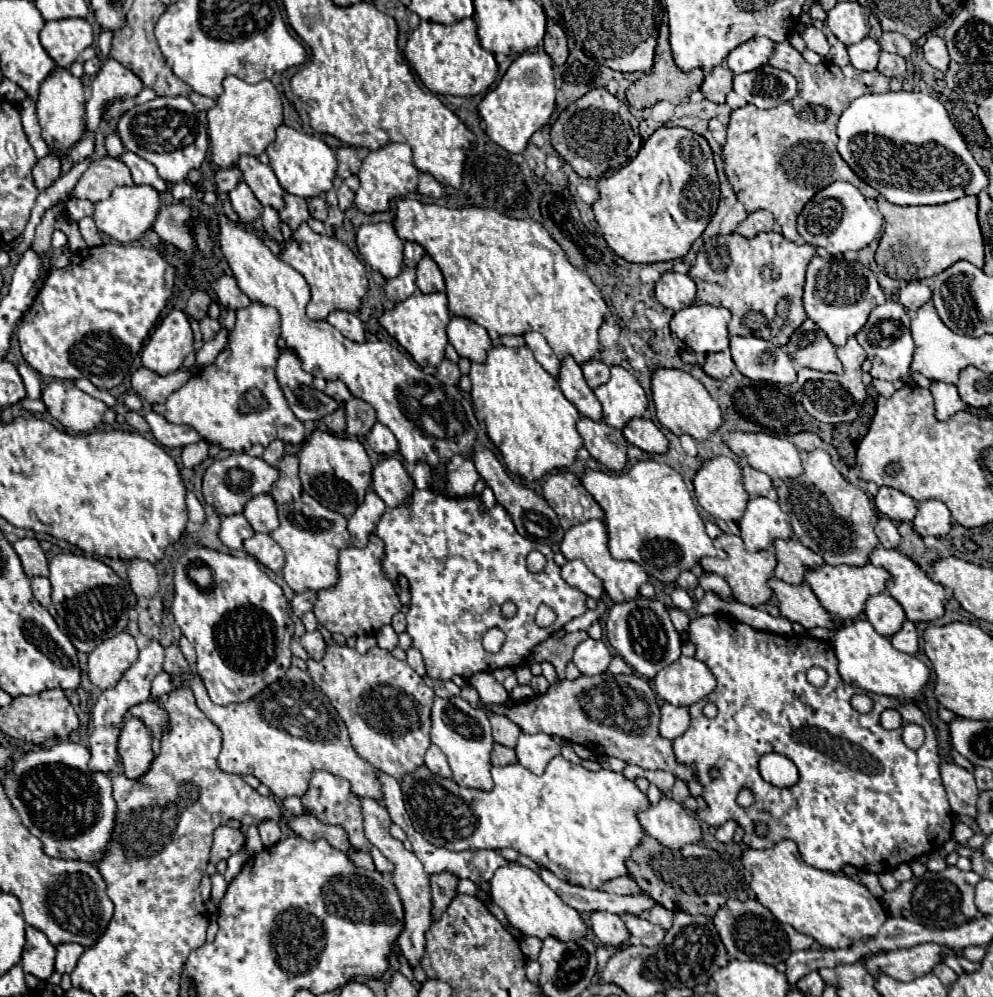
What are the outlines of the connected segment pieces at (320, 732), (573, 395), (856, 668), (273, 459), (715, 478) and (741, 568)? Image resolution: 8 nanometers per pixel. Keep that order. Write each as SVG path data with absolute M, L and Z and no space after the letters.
M290 667L282 679L260 691L256 699L232 705L214 705L196 673L184 671L180 675L170 675L170 679L174 689L192 689L202 713L222 731L222 751L218 757L218 767L222 771L254 775L278 799L286 799L290 795L302 797L312 771L322 769L348 779L358 797L382 799L376 769L354 751L344 721L306 671Z
M572 357L562 359L562 363L560 363L560 375L558 375L558 385L560 385L562 393L566 395L566 399L570 403L574 403L576 409L584 417L594 419L594 421L602 419L600 401L596 399L594 391L588 387L588 383L586 383L586 379L582 375L580 365Z
M866 619L842 625L840 629L834 631L830 641L838 657L838 673L846 683L862 687L870 693L898 697L902 701L914 701L916 697L920 697L930 675L928 667L922 661L918 661L914 655L894 649L890 639L878 635Z
M276 439L276 441L272 441L272 443L264 449L262 459L264 459L268 465L276 467L276 465L278 465L278 461L280 461L280 457L282 457L282 453L284 453L284 441Z
M722 455L706 459L702 463L702 467L694 477L694 495L706 513L710 513L714 519L724 519L724 521L740 521L748 503L748 493L744 491L742 485L742 469L734 459Z
M722 533L714 539L714 547L720 547L728 553L726 559L718 559L718 557L704 557L700 559L700 565L706 573L716 573L720 575L732 589L732 595L736 601L744 603L744 605L750 605L750 607L760 607L764 605L772 591L768 589L766 581L774 575L774 567L776 567L776 555L774 555L774 549L762 549L762 551L756 551L756 553L748 553L744 549L744 543L738 535L728 535L728 533Z

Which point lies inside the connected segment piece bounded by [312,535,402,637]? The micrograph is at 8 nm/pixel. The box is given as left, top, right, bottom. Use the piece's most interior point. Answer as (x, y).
(363, 600)

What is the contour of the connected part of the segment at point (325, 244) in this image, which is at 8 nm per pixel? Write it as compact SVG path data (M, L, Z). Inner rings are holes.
M302 223L296 231L292 231L292 239L284 243L282 253L278 255L284 263L292 265L310 285L312 299L306 307L310 319L326 319L326 315L334 309L358 311L362 297L368 287L366 267L356 259L346 243L332 235L314 233L306 223Z

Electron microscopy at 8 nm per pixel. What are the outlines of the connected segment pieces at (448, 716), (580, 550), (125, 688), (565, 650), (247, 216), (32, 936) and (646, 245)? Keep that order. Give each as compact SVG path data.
M434 697L430 739L448 757L450 769L454 773L454 781L458 785L486 789L486 791L492 789L490 751L492 751L494 739L492 739L488 717L482 711L474 709L470 703L464 703L464 699L460 699L460 697L450 697L450 699Z
M590 519L586 523L578 523L574 527L570 527L566 533L564 533L564 539L560 543L560 551L564 553L566 559L580 559L584 561L584 565L604 581L604 589L606 593L610 595L612 601L620 603L620 601L628 601L628 599L634 599L638 595L638 587L644 585L648 581L648 575L646 571L638 565L638 563L632 563L632 561L618 561L610 555L608 551L608 533L606 533L606 527L600 519Z
M152 639L148 643L148 647L140 649L138 661L122 675L122 679L116 683L116 687L106 689L98 697L94 711L92 711L92 717L94 717L94 733L90 737L90 753L92 753L90 767L92 767L92 771L108 773L118 767L116 743L118 743L118 733L120 733L120 725L122 725L122 715L132 705L138 705L138 703L150 699L150 683L162 671L162 663L164 663L164 647L160 643L156 643L156 639Z
M578 631L578 633L566 633L562 639L556 639L556 637L548 637L544 639L542 643L538 643L532 651L532 655L526 659L526 667L532 665L532 663L552 663L558 677L564 677L564 669L566 665L570 663L572 659L572 653L574 653L574 647L588 639L588 633L584 631Z
M240 181L230 193L228 199L232 203L232 209L238 213L238 217L244 223L252 223L260 213L262 213L262 203L254 197L254 193L250 191L250 187Z
M28 925L24 955L22 955L24 973L32 973L42 981L48 979L54 973L54 955L56 947L48 941L48 937L40 929Z
M660 127L642 145L638 155L620 171L598 181L600 199L592 205L600 233L608 247L630 263L656 263L684 257L702 235L720 201L720 183L708 141L684 127Z

